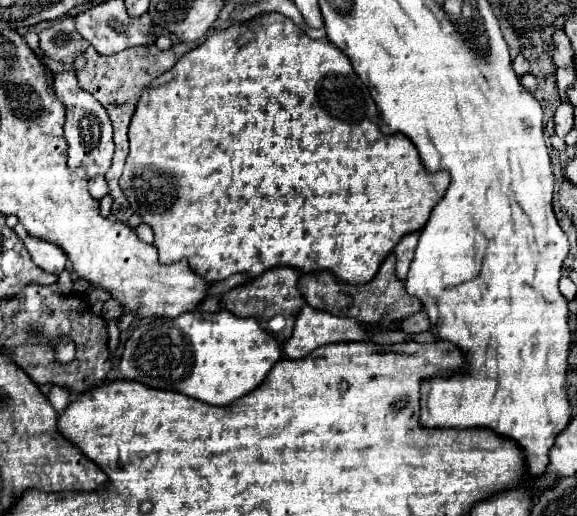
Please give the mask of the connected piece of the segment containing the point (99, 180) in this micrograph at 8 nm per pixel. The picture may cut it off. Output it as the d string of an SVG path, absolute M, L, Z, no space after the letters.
M96 176L94 180L90 180L90 182L88 182L88 192L90 192L90 196L96 198L96 200L100 200L102 196L106 196L106 194L108 194L108 186L106 186L104 176Z

